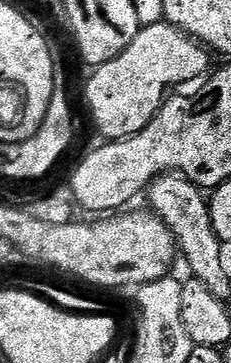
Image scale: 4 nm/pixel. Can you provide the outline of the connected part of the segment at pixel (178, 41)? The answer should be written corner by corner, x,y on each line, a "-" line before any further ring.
166,21
154,26
142,26
135,40
131,40
131,44
127,44
127,48
119,52
115,60
107,60
107,64
96,67
90,73
93,75
85,86
85,102
89,105
89,114
93,117
98,132
102,134
102,139
130,138
132,134
147,128
149,121
161,111
161,106
170,93
169,86
177,86
180,82
193,82
196,78
201,80
210,73
209,57
211,57
210,51
196,38
190,38
188,34
176,30

